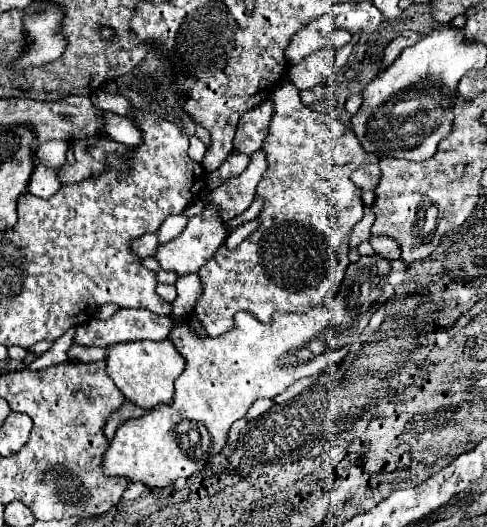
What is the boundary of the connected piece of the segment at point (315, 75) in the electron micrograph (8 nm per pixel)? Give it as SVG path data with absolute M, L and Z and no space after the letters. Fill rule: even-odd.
M332 46L318 48L314 56L306 56L306 60L290 68L290 80L298 90L314 88L332 74L334 62L336 62L336 48Z

